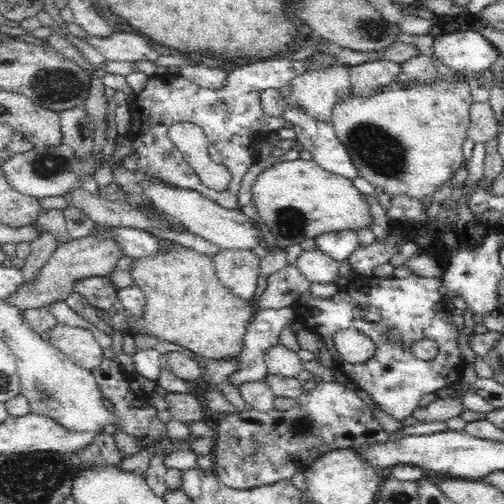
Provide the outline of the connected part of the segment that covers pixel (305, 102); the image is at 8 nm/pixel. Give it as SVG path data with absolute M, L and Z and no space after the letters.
M330 65L323 69L308 69L290 82L291 93L287 99L290 107L299 106L313 120L332 120L332 109L351 92L351 80L347 65Z

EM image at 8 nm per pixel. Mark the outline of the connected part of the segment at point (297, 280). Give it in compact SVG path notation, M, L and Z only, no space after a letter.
M295 264L272 274L267 278L267 288L258 297L260 308L270 308L270 310L280 310L286 308L302 294L308 291L311 284Z

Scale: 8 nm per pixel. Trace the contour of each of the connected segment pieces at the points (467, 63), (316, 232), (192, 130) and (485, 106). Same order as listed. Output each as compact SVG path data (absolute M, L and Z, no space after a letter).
M459 30L433 36L434 56L465 76L481 77L498 58L498 51L479 32Z
M292 160L292 162L278 162L266 168L257 176L252 186L252 206L256 208L260 220L268 226L270 232L276 236L276 247L288 248L292 244L301 243L306 238L316 238L325 232L343 230L356 231L368 227L371 229L371 208L367 200L354 186L352 179L334 175L311 160Z
M182 123L173 129L172 134L174 144L205 186L216 191L230 187L231 173L210 159L208 140L200 126Z
M489 101L484 103L473 102L470 105L470 126L467 137L475 143L484 144L493 138L497 138L500 130L496 114L489 105Z

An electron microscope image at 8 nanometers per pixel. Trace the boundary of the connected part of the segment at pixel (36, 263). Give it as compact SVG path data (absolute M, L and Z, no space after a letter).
M43 231L31 242L32 251L25 260L25 265L20 269L25 282L36 280L40 270L48 263L58 245L52 233Z

